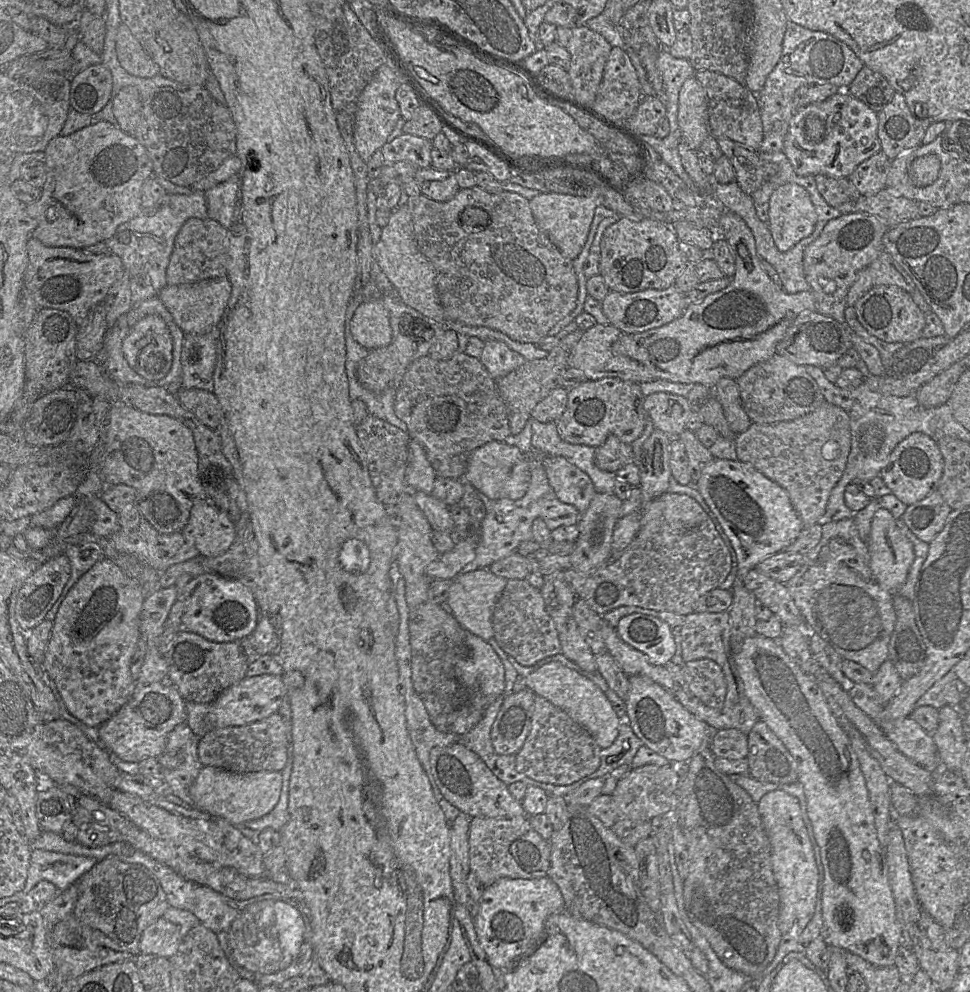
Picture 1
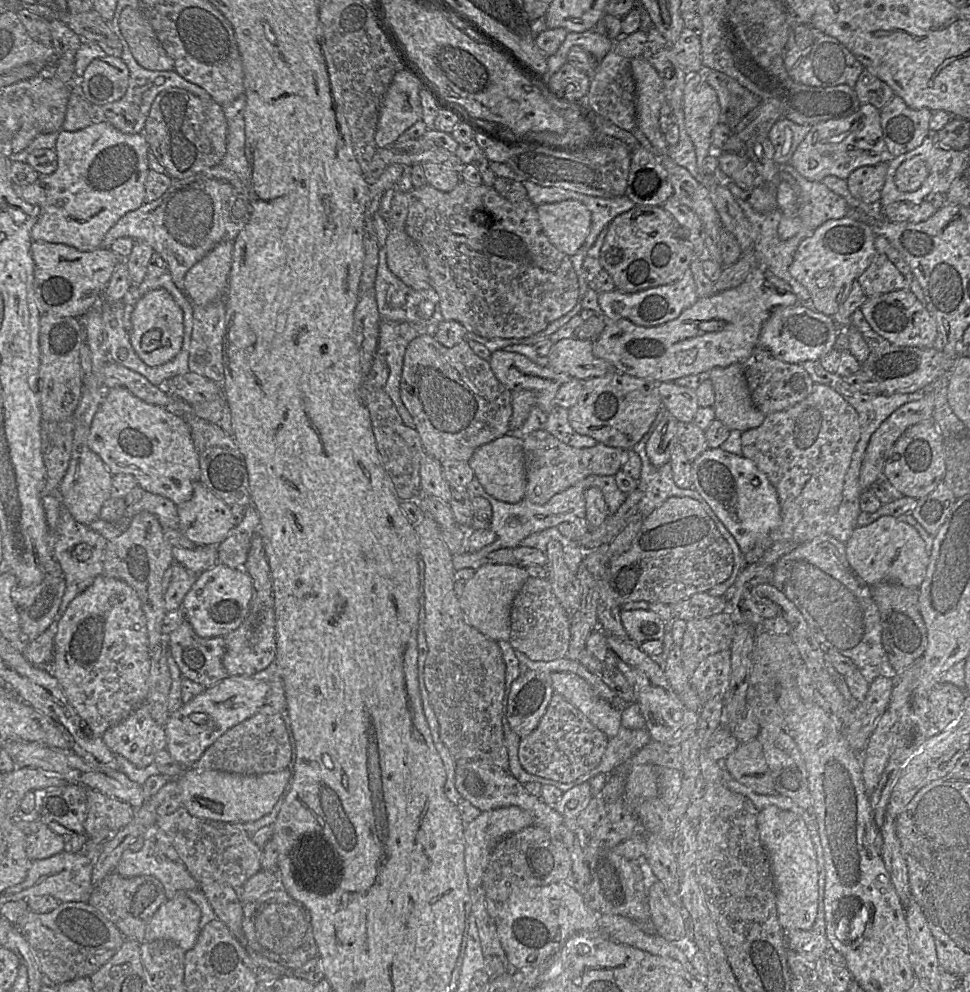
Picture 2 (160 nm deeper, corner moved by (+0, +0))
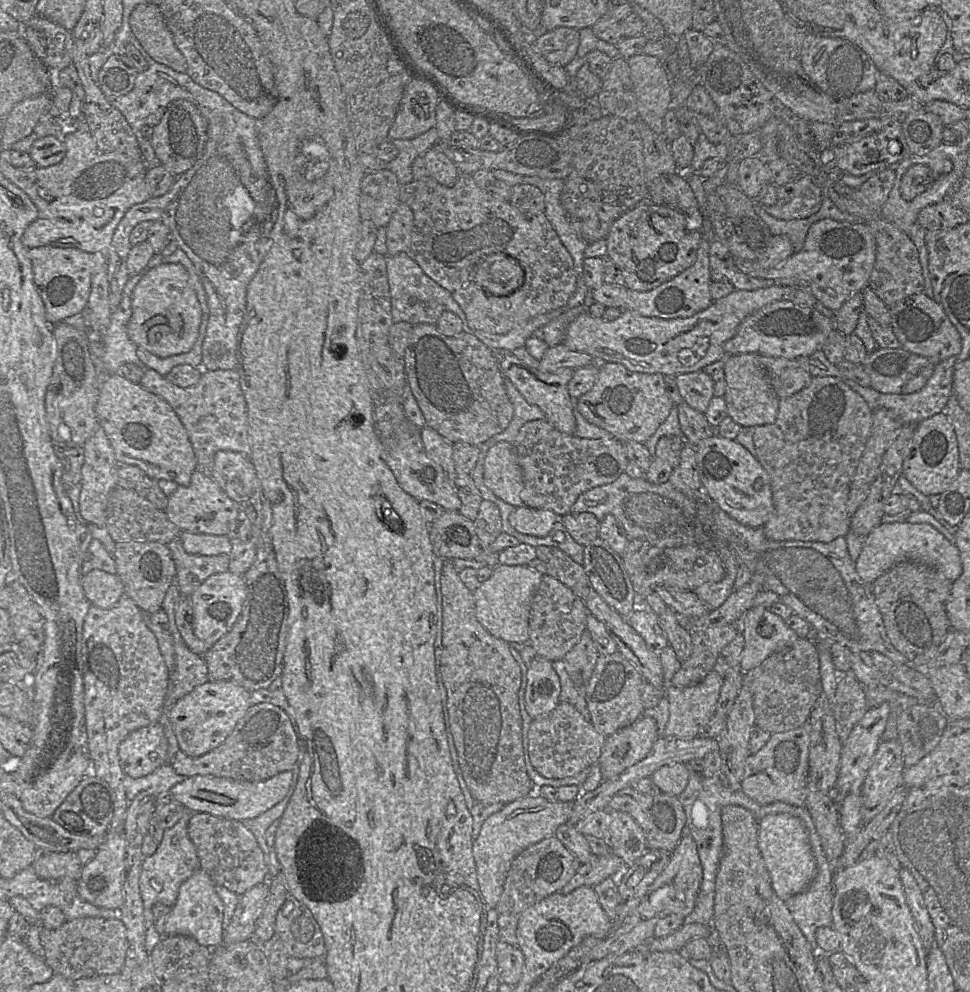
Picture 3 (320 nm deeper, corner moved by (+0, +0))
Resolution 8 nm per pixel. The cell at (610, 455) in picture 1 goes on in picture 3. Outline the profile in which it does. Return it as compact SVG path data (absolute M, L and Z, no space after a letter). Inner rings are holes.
M546 419L525 423L514 444L522 468L523 505L551 510L559 517L571 513L571 507L585 491L616 481L630 462L622 441L566 435Z

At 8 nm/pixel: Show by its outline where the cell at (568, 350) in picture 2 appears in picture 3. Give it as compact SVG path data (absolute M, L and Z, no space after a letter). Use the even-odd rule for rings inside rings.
M564 343L549 347L541 360L539 368L541 371L555 371L560 368L578 369L596 362L593 357L587 353L573 351Z

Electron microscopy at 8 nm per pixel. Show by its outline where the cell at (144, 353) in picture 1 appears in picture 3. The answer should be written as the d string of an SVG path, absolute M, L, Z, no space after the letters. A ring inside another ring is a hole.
M164 263L150 269L135 286L127 331L139 349L166 358L187 353L193 348L199 336L202 315L187 270L181 264Z

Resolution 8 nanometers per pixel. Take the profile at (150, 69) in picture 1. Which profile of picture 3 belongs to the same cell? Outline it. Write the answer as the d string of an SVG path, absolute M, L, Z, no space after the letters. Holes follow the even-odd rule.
M150 2L137 5L129 24L135 38L154 61L177 72L186 72L186 59L176 47L159 5Z

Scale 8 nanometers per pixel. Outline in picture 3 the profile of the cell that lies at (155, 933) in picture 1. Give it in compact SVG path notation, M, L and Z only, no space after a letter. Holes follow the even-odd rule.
M198 869L184 881L180 888L175 904L166 919L164 936L185 935L194 938L200 945L214 949L222 944L224 906L215 891L215 885L210 876Z

